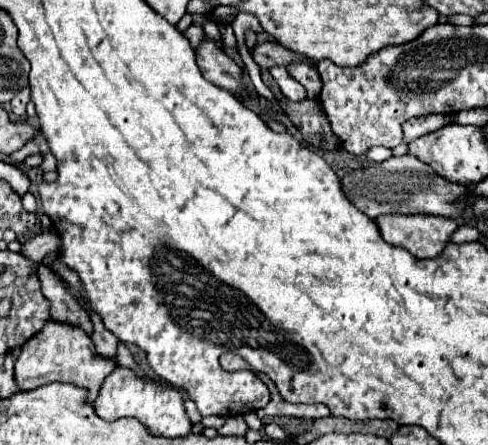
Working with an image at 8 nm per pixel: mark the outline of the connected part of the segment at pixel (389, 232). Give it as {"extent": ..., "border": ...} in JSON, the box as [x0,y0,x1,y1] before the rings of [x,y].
{"extent":[377,215,457,259],"border":[[[385,215],[377,217],[379,231],[389,245],[403,247],[417,259],[433,259],[451,243],[457,221],[435,215]]]}

